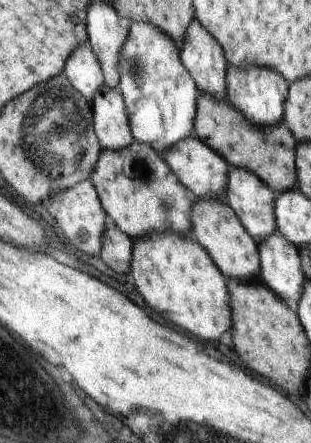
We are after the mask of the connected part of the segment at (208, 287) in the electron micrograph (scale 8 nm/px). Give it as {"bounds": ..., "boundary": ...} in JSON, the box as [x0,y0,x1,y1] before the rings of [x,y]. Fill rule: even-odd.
{"bounds":[129,231,231,340],"boundary":[[[173,231],[151,234],[151,236],[133,239],[132,257],[129,263],[129,272],[135,280],[137,290],[141,292],[143,300],[159,312],[163,318],[173,322],[175,326],[187,330],[189,334],[203,338],[203,340],[219,340],[223,332],[231,328],[231,306],[229,293],[225,286],[224,274],[221,274],[218,265],[210,257],[210,253],[202,243],[199,243],[193,234],[180,235]]]}

